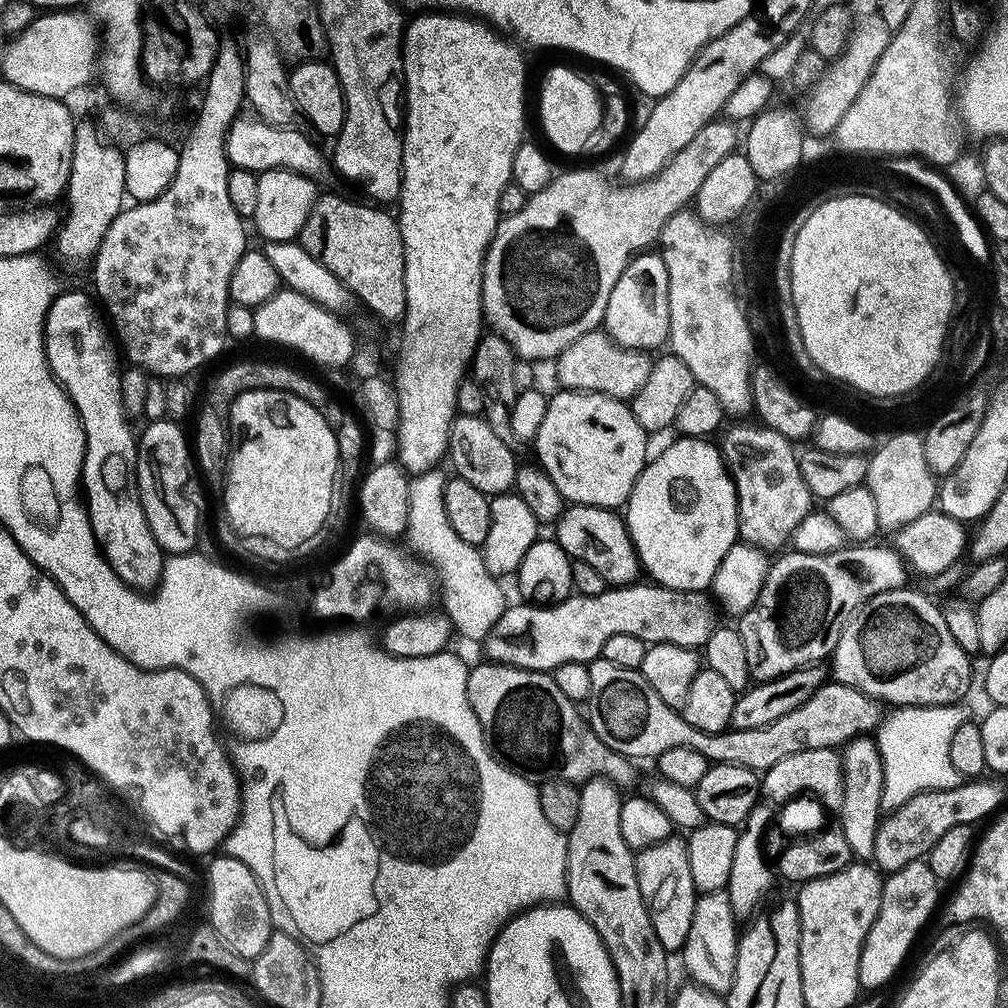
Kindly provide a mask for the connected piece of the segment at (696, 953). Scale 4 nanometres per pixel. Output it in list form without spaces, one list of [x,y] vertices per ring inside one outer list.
[[[727,891],[705,892],[697,895],[694,906],[694,922],[690,922],[690,934],[682,949],[687,979],[693,984],[715,994],[727,993],[734,976],[736,942],[738,939],[738,918],[733,915]]]

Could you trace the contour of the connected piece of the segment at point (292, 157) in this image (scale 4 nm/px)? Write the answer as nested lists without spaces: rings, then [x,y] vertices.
[[[241,115],[228,129],[225,153],[232,168],[245,168],[257,174],[275,168],[289,168],[313,178],[320,178],[320,175],[330,168],[329,157],[320,153],[319,146],[311,140],[313,137],[307,131],[299,132],[296,126],[268,124],[265,120],[248,116]]]

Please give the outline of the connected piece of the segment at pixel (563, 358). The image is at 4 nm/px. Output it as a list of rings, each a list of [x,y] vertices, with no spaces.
[[[597,330],[582,334],[578,342],[570,342],[566,350],[554,361],[556,380],[561,389],[569,392],[597,392],[603,396],[613,396],[616,400],[631,401],[646,378],[650,378],[653,357],[647,351],[638,348],[624,348],[617,344],[607,331]]]

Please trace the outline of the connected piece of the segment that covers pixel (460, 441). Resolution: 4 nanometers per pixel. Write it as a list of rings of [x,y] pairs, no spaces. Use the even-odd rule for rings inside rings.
[[[457,415],[448,431],[447,459],[452,459],[455,475],[466,478],[476,489],[487,496],[501,496],[514,489],[514,478],[518,467],[518,459],[512,453],[513,445],[509,441],[498,438],[484,416]]]

